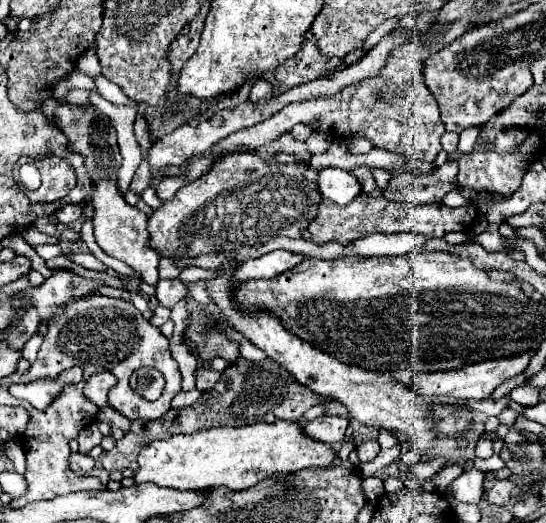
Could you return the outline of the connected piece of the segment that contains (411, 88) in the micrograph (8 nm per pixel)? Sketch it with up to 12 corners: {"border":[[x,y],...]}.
{"border":[[414,40],[380,76],[288,104],[164,178],[160,200],[216,154],[266,146],[298,122],[432,162],[444,126]]}

